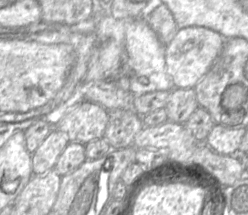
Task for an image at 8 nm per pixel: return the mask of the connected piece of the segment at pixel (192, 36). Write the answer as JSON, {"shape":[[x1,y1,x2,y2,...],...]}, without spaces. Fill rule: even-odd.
{"shape":[[191,26,178,28,171,42,166,45,165,62,167,72,175,87,194,89,208,73,220,55,226,39,218,32,205,27]]}

